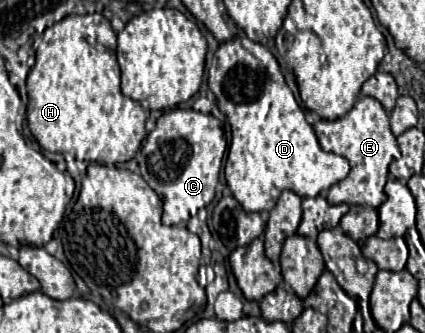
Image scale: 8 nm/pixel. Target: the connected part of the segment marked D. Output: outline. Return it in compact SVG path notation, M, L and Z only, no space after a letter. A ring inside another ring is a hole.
M243 33L227 43L221 43L209 69L209 89L215 93L219 111L225 113L231 125L232 137L225 161L225 179L233 197L243 205L243 209L255 213L271 211L281 191L285 189L297 193L299 197L317 197L327 193L331 185L347 177L347 159L321 149L313 127L305 121L303 109L295 101L291 89L283 79L283 73L279 71L277 59L269 53L267 47L247 39Z

